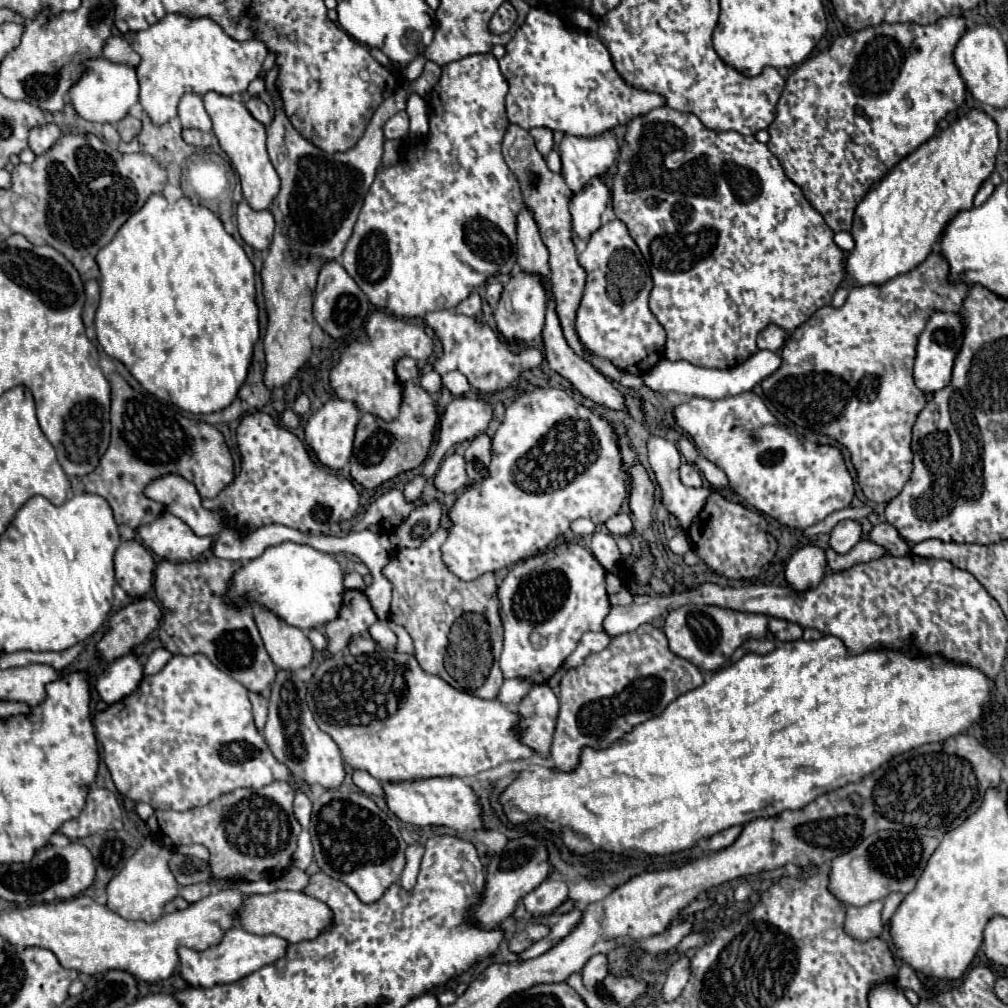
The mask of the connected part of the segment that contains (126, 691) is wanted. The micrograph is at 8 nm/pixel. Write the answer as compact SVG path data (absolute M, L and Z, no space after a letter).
M124 655L110 663L104 673L96 677L96 691L104 703L118 703L118 699L124 699L130 695L130 691L136 691L138 683L142 681L142 663L138 657Z

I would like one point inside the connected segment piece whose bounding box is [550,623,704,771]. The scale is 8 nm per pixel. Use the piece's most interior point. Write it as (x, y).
(592, 713)

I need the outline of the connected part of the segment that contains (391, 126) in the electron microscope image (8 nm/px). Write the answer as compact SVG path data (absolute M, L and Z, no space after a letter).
M398 111L394 117L390 117L386 121L384 137L386 139L404 139L404 137L408 137L408 115L406 115L406 111Z

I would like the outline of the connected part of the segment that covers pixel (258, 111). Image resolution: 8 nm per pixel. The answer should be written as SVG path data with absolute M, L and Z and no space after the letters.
M252 97L252 99L248 99L246 101L246 109L252 113L252 117L254 119L258 119L262 125L270 125L270 121L272 121L272 115L270 115L270 111L268 111L268 107L266 107L266 103L262 101L262 99L256 99L256 97Z

